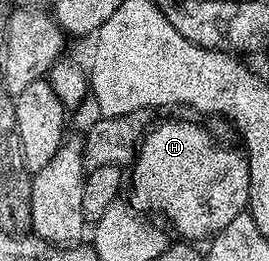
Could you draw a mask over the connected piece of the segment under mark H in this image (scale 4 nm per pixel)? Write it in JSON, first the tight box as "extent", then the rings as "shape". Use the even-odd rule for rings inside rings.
{"extent":[129,121,251,243],"shape":[[[195,121],[152,124],[139,142],[139,151],[130,166],[129,189],[130,185],[130,204],[148,214],[160,213],[188,243],[206,242],[229,227],[248,208],[251,199],[246,152],[222,145]]]}

